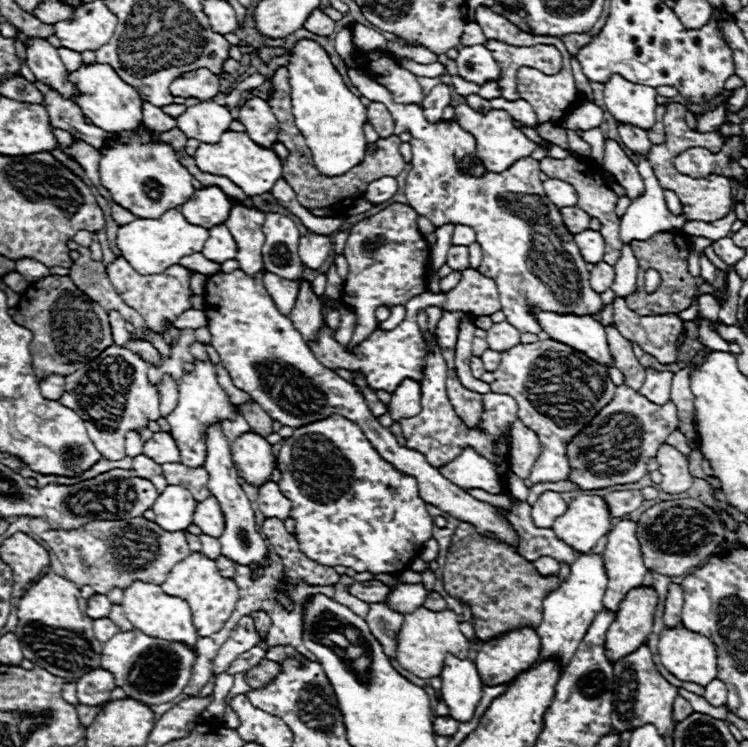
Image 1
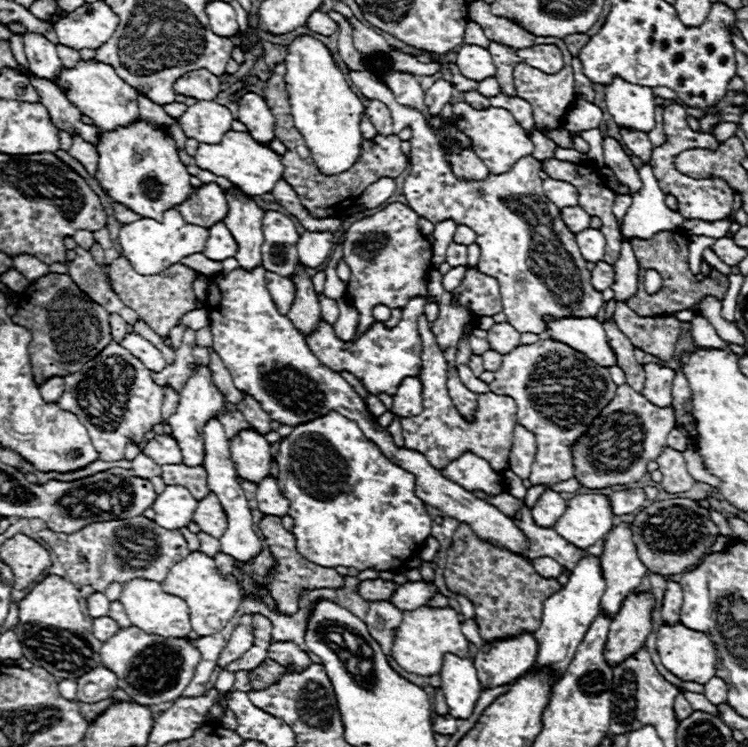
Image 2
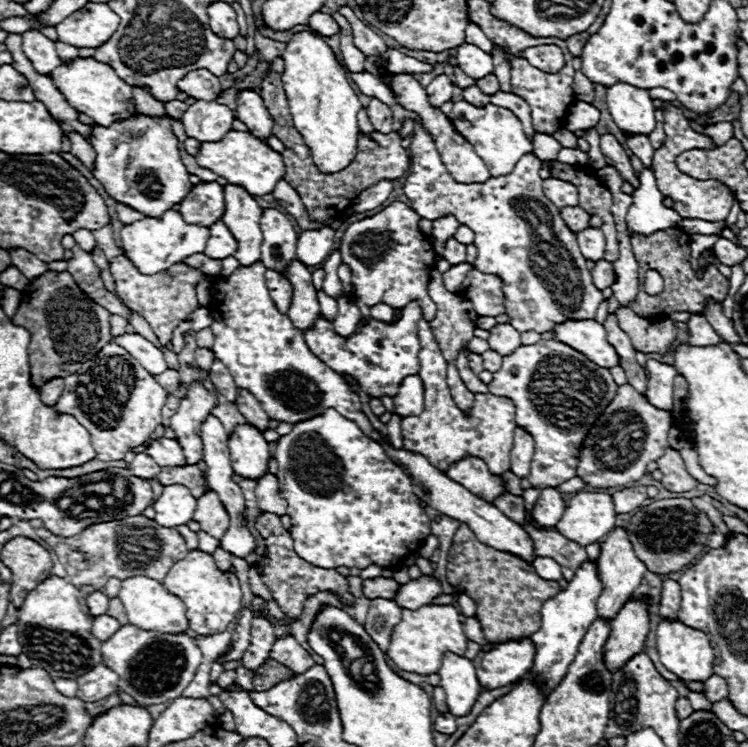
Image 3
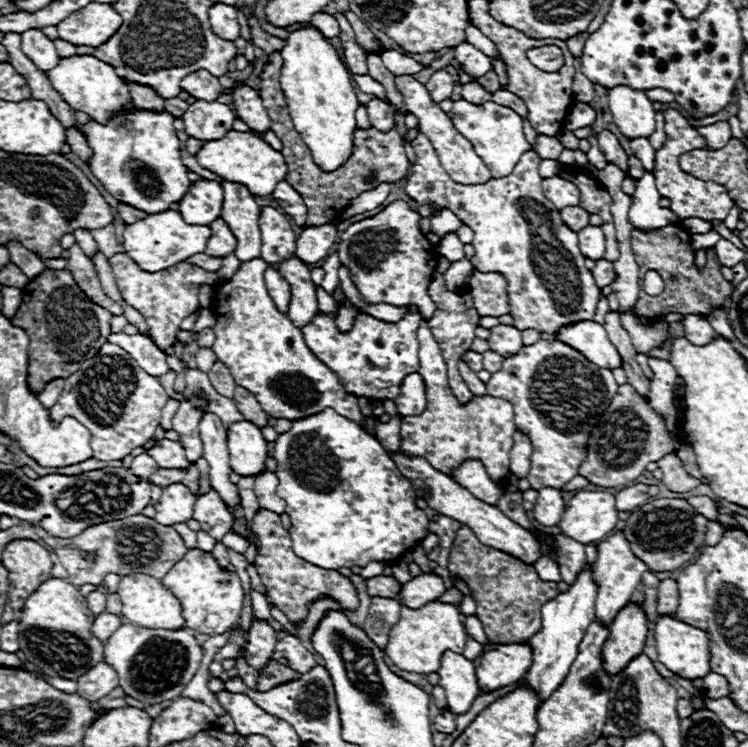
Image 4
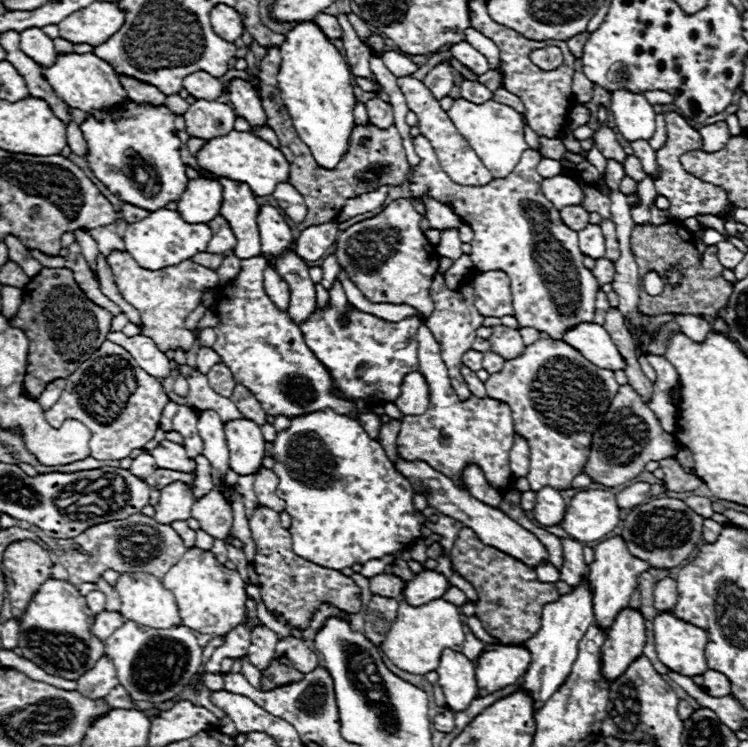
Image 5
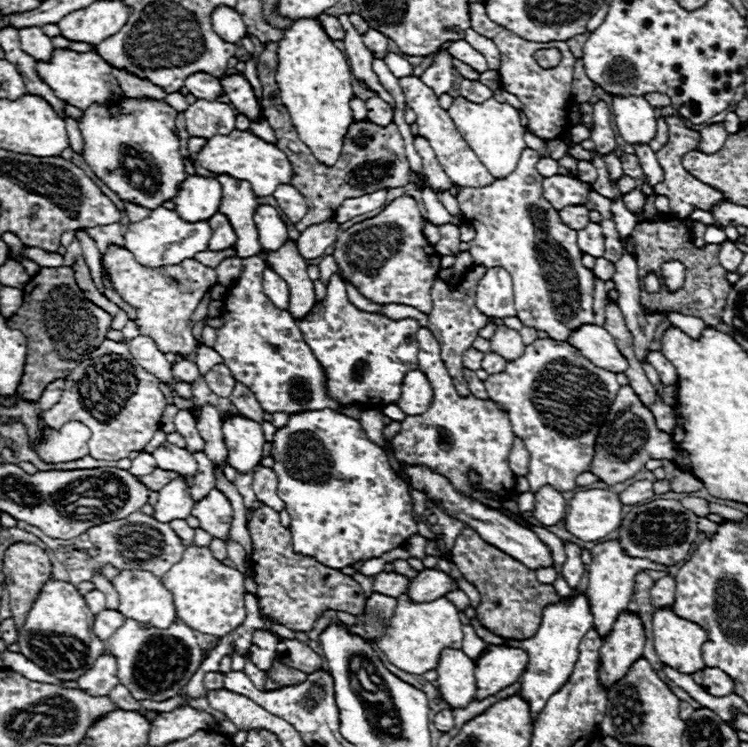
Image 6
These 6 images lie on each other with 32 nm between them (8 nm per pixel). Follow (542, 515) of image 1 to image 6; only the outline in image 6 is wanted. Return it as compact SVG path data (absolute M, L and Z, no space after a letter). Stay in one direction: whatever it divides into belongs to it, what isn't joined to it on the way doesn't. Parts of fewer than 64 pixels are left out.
M542 486L538 492L534 492L534 518L542 522L544 526L558 524L566 514L566 500L562 494L552 486Z

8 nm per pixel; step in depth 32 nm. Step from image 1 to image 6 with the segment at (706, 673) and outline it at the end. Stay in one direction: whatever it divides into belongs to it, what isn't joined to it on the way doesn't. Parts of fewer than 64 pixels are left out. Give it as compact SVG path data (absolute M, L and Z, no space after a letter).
M656 608L652 614L652 638L654 638L654 648L658 652L660 662L672 666L674 670L682 674L692 674L696 670L704 670L704 660L702 660L702 644L706 642L706 630L686 618L680 618L674 614L672 608Z

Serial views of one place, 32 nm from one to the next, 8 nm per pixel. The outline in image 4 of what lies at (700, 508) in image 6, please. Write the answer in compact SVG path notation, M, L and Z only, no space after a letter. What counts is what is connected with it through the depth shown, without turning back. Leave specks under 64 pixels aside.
M695 496L689 498L687 501L694 507L696 512L702 514L709 520L716 521L716 516L719 512L715 507L713 499L708 496Z

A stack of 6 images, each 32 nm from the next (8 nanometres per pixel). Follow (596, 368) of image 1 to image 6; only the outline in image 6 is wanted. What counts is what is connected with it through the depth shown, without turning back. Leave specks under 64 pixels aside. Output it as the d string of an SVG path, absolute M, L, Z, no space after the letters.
M546 338L546 340L536 340L528 344L524 354L518 360L508 362L504 372L490 374L484 380L484 386L488 390L490 400L496 402L498 408L508 412L514 436L520 438L530 452L528 474L526 474L530 482L530 492L536 492L538 488L542 488L542 484L550 484L558 488L558 492L574 490L576 478L582 472L590 470L590 464L594 458L596 436L620 388L616 382L616 374L594 366L590 360L580 356L572 344Z

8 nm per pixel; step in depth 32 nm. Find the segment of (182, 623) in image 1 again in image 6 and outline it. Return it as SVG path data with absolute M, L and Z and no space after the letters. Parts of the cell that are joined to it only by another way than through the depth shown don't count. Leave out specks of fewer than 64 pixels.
M120 570L118 576L112 578L112 586L118 592L118 600L120 600L118 612L122 612L126 618L142 620L142 624L150 624L150 626L158 626L158 628L168 628L176 620L172 592L168 592L164 588L164 584L160 582L160 578L154 576L152 572Z

